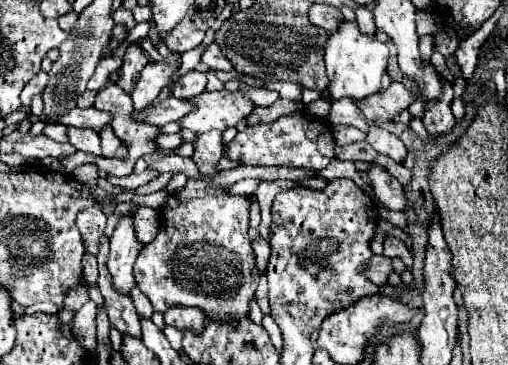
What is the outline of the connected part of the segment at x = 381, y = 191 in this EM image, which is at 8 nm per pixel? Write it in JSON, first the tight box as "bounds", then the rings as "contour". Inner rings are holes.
{"bounds":[368,163,406,211],"contour":[[[372,163],[372,169],[368,171],[368,179],[372,183],[372,189],[378,197],[378,201],[392,209],[392,211],[404,211],[406,207],[406,199],[404,199],[404,187],[380,165]]]}

